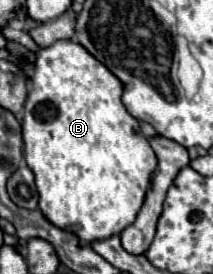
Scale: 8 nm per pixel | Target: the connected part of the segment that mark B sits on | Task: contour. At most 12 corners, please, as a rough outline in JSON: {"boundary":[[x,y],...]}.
{"boundary":[[79,42],[23,108],[39,210],[79,246],[133,224],[157,158]]}

